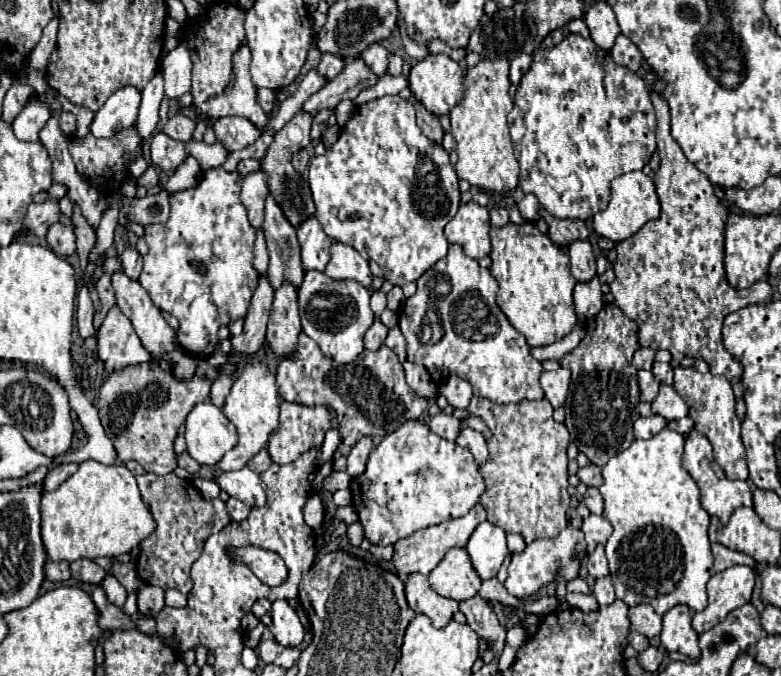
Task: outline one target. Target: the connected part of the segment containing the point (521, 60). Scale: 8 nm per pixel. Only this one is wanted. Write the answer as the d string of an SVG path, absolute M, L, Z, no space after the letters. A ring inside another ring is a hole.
M521 53L519 57L515 57L511 61L511 83L513 85L519 85L523 73L529 69L529 65L531 65L531 55L527 55L527 53Z

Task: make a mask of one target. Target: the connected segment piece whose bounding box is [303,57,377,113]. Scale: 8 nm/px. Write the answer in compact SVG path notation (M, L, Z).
M361 57L349 59L343 67L343 73L339 73L339 77L331 79L325 87L321 87L315 95L311 95L311 99L303 105L303 111L317 113L319 109L337 107L337 103L341 103L343 99L353 101L363 89L375 83L377 75L371 73L371 69L367 69L367 63Z

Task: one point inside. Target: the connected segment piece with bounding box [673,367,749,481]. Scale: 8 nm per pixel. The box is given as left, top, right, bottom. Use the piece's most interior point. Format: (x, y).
(710, 399)

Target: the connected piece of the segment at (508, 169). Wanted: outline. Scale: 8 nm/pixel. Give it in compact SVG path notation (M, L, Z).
M483 59L467 71L463 81L465 97L449 113L451 133L457 141L459 153L459 161L455 165L457 177L493 193L507 193L519 185L519 163L513 155L513 141L507 127L507 113L513 109L509 85L509 61Z

